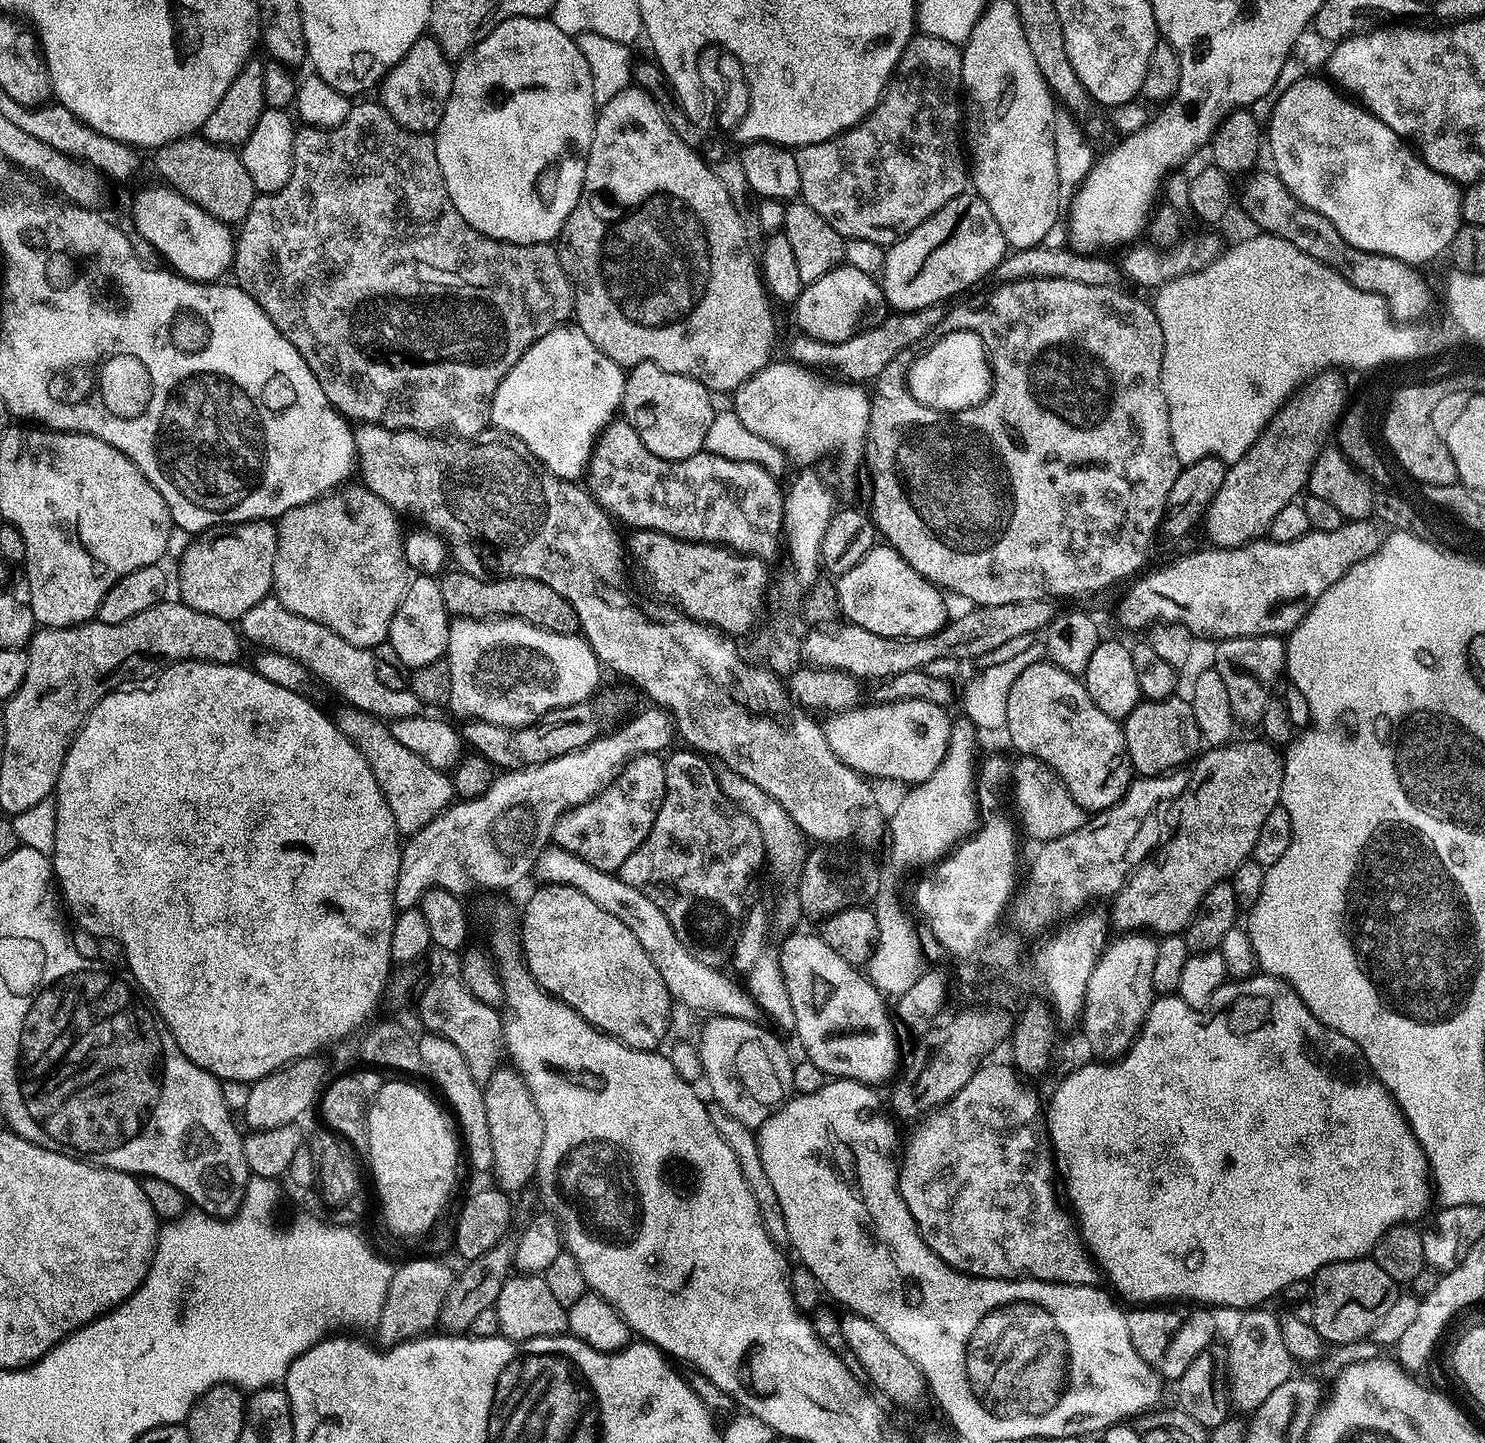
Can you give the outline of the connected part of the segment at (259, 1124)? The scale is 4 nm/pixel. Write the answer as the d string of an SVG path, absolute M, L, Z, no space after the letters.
M305 1057L291 1064L285 1064L280 1071L271 1072L247 1089L242 1119L249 1124L249 1129L257 1132L266 1132L278 1126L297 1123L301 1119L299 1116L306 1115L311 1108L313 1111L325 1084L324 1064L320 1058Z

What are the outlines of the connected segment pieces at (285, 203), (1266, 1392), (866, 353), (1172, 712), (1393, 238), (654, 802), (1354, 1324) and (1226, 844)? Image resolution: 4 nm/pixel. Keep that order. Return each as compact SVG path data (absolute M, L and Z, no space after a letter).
M379 102L353 103L337 128L301 127L294 142L290 182L277 192L257 195L235 233L234 243L236 253L232 256L231 271L236 272L235 283L250 294L258 306L262 306L270 322L274 322L290 346L302 354L306 366L314 370L314 378L318 378L318 386L322 386L328 401L349 421L388 428L391 432L447 434L462 440L479 437L484 424L486 428L489 423L492 395L498 390L502 378L506 378L518 358L522 358L538 338L567 325L573 319L576 307L574 285L569 269L562 266L559 251L551 243L511 244L495 240L470 227L462 214L458 214L454 202L450 202L438 166L435 139L423 132L411 132L398 126Z
M1266 1308L1245 1311L1228 1344L1228 1392L1233 1402L1246 1412L1253 1412L1284 1382L1291 1379L1294 1361L1286 1349L1280 1319Z
M944 304L926 306L922 310L910 310L909 312L893 311L884 317L878 326L867 328L864 332L854 334L846 338L846 342L837 344L827 344L821 340L815 340L803 334L796 334L796 337L788 344L788 352L795 363L809 369L829 368L832 372L837 372L837 377L848 382L864 382L860 380L875 381L882 370L886 370L889 362L894 362L894 358L902 350L916 348L919 340L924 340L929 335L935 333L938 322L942 322L946 311Z
M1177 694L1164 700L1141 699L1137 708L1122 721L1126 750L1137 777L1165 775L1184 766L1188 759L1191 761L1197 755L1196 747L1202 744L1198 725L1194 710L1182 696Z
M1308 74L1304 79L1294 82L1294 86L1290 86L1290 90L1286 90L1286 94L1282 94L1278 98L1274 110L1267 117L1266 148L1267 151L1268 148L1272 151L1272 160L1276 163L1274 171L1280 177L1280 181L1299 198L1301 204L1310 206L1310 210L1318 210L1318 214L1330 218L1330 222L1334 222L1338 234L1342 234L1346 243L1353 244L1355 248L1393 256L1403 264L1413 266L1421 266L1427 256L1442 255L1447 251L1450 240L1454 238L1454 234L1460 229L1462 223L1460 215L1461 185L1457 184L1455 180L1447 180L1445 176L1434 171L1425 160L1418 158L1417 153L1409 147L1404 137L1398 135L1394 130L1390 130L1390 126L1386 126L1386 122L1373 116L1367 108L1353 102L1347 95L1341 94L1327 79L1324 80L1315 80L1312 74Z
M656 754L636 756L603 792L558 818L551 843L582 858L582 862L590 862L590 866L598 870L619 873L622 862L626 862L646 834L650 834L665 790L664 760Z
M1372 1258L1339 1260L1322 1266L1311 1277L1310 1299L1314 1306L1314 1322L1323 1340L1330 1343L1348 1344L1367 1341L1378 1326L1382 1314L1394 1306L1402 1294L1402 1288L1394 1278L1390 1278Z
M1260 738L1246 742L1236 740L1211 747L1205 752L1204 757L1201 755L1195 761L1196 769L1191 769L1184 793L1171 801L1173 824L1168 841L1157 850L1153 860L1146 861L1140 871L1133 871L1129 875L1124 889L1115 893L1111 901L1110 920L1120 930L1151 930L1156 934L1183 933L1204 895L1214 886L1225 883L1232 877L1234 870L1238 870L1238 866L1250 859L1254 842L1258 842L1258 833L1262 830L1262 822L1266 822L1270 810L1279 805L1284 761L1273 744Z

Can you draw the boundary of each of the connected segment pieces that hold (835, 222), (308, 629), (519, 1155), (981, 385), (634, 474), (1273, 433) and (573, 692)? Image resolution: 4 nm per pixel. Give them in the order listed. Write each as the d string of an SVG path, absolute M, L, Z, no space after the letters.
M923 34L913 35L912 40L906 46L902 58L896 64L896 70L892 73L892 79L884 87L884 95L876 104L876 108L865 120L855 124L853 128L846 129L842 134L830 138L826 142L807 144L805 148L795 149L798 162L798 178L800 179L800 196L803 203L810 206L810 210L818 210L838 234L842 234L845 241L865 240L866 242L878 242L885 246L891 246L900 240L907 232L914 230L930 214L942 210L950 198L958 198L958 194L966 191L970 184L970 168L966 163L966 148L960 145L960 132L962 136L962 58L963 51L957 45L946 42L942 38L934 38Z
M275 594L268 595L258 606L250 606L246 614L238 621L238 631L245 641L260 644L261 649L278 654L287 654L290 658L298 658L302 666L306 666L313 677L320 679L333 688L355 711L367 712L385 722L421 715L420 700L412 693L411 687L402 690L390 690L378 678L376 658L371 648L354 646L354 642L346 642L346 638L338 638L334 630L322 626L322 622L310 622L310 618L302 618L286 606Z
M515 1067L496 1068L483 1089L486 1118L490 1121L490 1142L494 1145L492 1172L496 1176L495 1183L500 1191L515 1194L522 1191L528 1183L533 1183L536 1175L544 1137L542 1114L538 1114L538 1106Z
M956 331L939 337L925 353L919 353L910 371L908 371L908 388L914 398L923 405L930 406L940 412L960 412L980 405L991 392L991 368L987 361L984 344L976 332Z
M616 418L613 419L612 423L608 425L607 428L604 429L603 432L600 433L600 437L596 439L596 447L592 453L592 461L588 463L588 471L586 473L586 481L588 480L588 484L586 483L587 491L591 492L592 499L596 501L597 504L600 505L601 508L604 509L605 512L608 513L608 515L612 518L615 518L617 521L618 519L622 520L624 523L629 524L629 529L632 530L639 530L642 528L649 528L650 530L654 530L655 532L666 532L671 534L671 536L678 536L682 537L684 540L699 540L701 542L707 542L710 544L723 544L727 547L730 547L734 549L736 552L742 552L745 554L751 554L754 556L758 556L761 558L768 558L768 555L771 554L772 551L776 548L776 540L778 544L778 537L781 535L782 532L782 523L784 520L784 497L782 495L782 488L779 488L778 485L776 485L775 480L777 480L773 473L770 473L765 470L765 468L762 468L755 464L754 462L738 462L737 460L731 460L730 458L722 458L721 456L714 456L711 452L707 450L701 450L696 453L694 453L693 456L690 458L682 458L681 460L667 460L666 458L658 458L658 454L650 454L650 450L646 450L646 446L642 442L642 438L638 438L638 434L634 430L634 426L630 426L628 424L628 421L623 418Z
M1325 370L1315 373L1311 387L1307 387L1303 392L1304 398L1299 399L1299 403L1296 404L1288 400L1273 416L1264 433L1254 442L1254 446L1250 446L1250 450L1246 450L1246 454L1242 454L1240 460L1232 463L1226 474L1226 482L1222 482L1218 494L1214 494L1202 519L1202 529L1204 528L1205 534L1208 535L1209 545L1217 548L1241 548L1243 544L1251 544L1252 541L1261 539L1267 533L1270 522L1274 522L1278 510L1293 503L1299 497L1296 495L1305 491L1312 463L1320 449L1325 447L1327 440L1324 439L1327 436L1329 439L1334 425L1346 411L1344 390L1346 383L1339 372Z
M515 618L457 619L448 630L446 659L450 666L450 708L460 718L494 722L507 728L533 724L555 708L582 704L600 684L602 665L583 635L558 634Z

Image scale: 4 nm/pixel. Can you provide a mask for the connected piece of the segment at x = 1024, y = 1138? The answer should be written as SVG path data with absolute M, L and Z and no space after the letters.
M1007 1063L990 1064L977 1068L970 1082L954 1094L935 1112L926 1116L916 1127L916 1134L911 1138L908 1150L898 1164L898 1183L900 1196L906 1202L906 1210L914 1218L926 1246L942 1260L949 1264L955 1272L963 1272L965 1276L983 1276L986 1280L1045 1280L1051 1284L1096 1284L1098 1270L1089 1258L1084 1246L1081 1244L1075 1229L1068 1226L1064 1216L1060 1213L1060 1206L1056 1202L1058 1188L1052 1185L1054 1180L1054 1161L1042 1139L1042 1104L1036 1101L1034 1093L1023 1088L1017 1073Z

